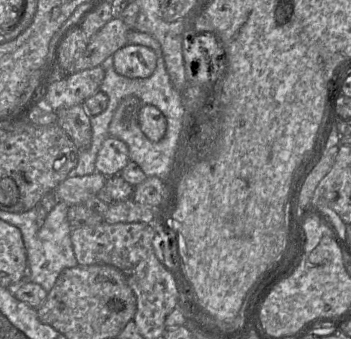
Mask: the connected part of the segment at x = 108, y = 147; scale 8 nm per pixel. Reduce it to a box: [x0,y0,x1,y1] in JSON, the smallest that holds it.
[95,136,129,177]

